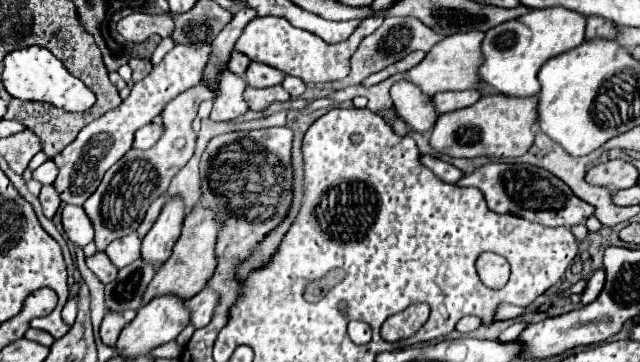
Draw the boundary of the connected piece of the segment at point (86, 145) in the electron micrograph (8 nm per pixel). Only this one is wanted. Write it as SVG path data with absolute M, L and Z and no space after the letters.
M176 45L142 81L132 85L132 93L126 97L112 111L104 113L102 117L88 123L78 137L54 157L54 163L58 165L60 173L54 181L56 191L60 193L60 199L70 205L84 205L84 201L96 191L100 185L104 173L132 147L134 133L142 125L148 125L156 115L160 115L162 107L180 95L182 91L196 87L204 79L204 69L210 61L210 47L204 45L200 49L188 47L188 45Z

